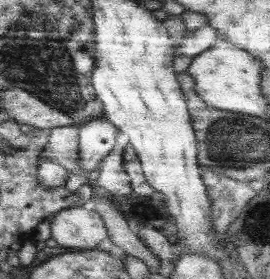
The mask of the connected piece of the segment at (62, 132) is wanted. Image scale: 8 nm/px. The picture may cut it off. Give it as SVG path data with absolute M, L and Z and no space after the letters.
M76 125L55 127L48 132L48 143L44 146L39 160L58 162L69 172L86 177L79 155L79 127Z

